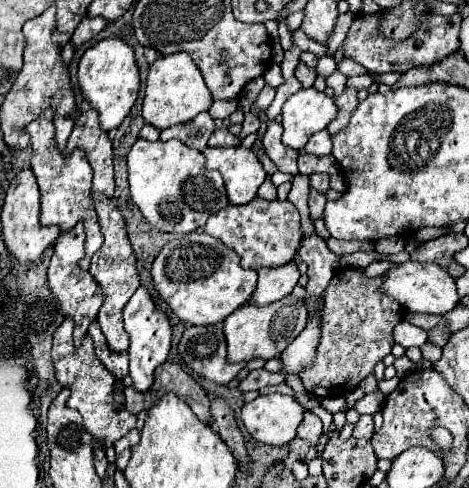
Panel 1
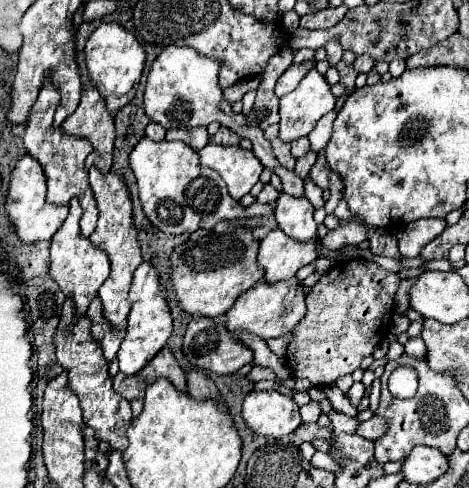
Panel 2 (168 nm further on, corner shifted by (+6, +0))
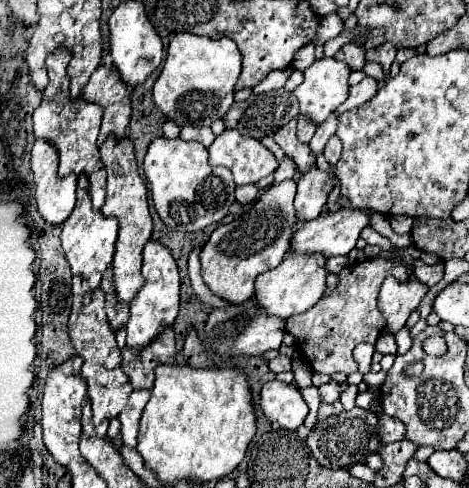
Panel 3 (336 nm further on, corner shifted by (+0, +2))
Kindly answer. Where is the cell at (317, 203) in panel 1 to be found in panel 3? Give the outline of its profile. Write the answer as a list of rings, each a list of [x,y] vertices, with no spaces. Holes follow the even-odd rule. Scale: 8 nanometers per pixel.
[[[178,33],[168,45],[168,55],[154,83],[152,99],[156,107],[176,125],[208,127],[216,119],[222,119],[232,107],[234,83],[240,75],[240,63],[242,57],[232,39],[210,39]]]

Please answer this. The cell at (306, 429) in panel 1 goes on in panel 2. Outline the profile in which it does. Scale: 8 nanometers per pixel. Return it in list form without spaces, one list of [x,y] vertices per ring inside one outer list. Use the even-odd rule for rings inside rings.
[[[310,401],[308,405],[300,407],[300,415],[302,415],[304,423],[316,423],[318,417],[322,415],[322,407],[318,401]]]

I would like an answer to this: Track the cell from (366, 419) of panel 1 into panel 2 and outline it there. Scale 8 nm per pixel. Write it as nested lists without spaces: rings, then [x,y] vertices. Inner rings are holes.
[[[374,415],[370,421],[364,421],[364,423],[360,423],[360,427],[358,427],[358,435],[360,437],[366,437],[366,439],[370,439],[370,441],[378,441],[380,437],[384,437],[384,433],[388,431],[388,425],[386,425],[386,421],[382,419],[382,417],[378,417],[378,415]]]

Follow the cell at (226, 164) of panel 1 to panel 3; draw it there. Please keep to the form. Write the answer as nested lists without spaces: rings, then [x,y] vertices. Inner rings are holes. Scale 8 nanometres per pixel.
[[[226,129],[208,147],[210,163],[228,167],[236,185],[258,183],[262,177],[276,171],[276,157],[256,139],[242,137],[238,131]]]

